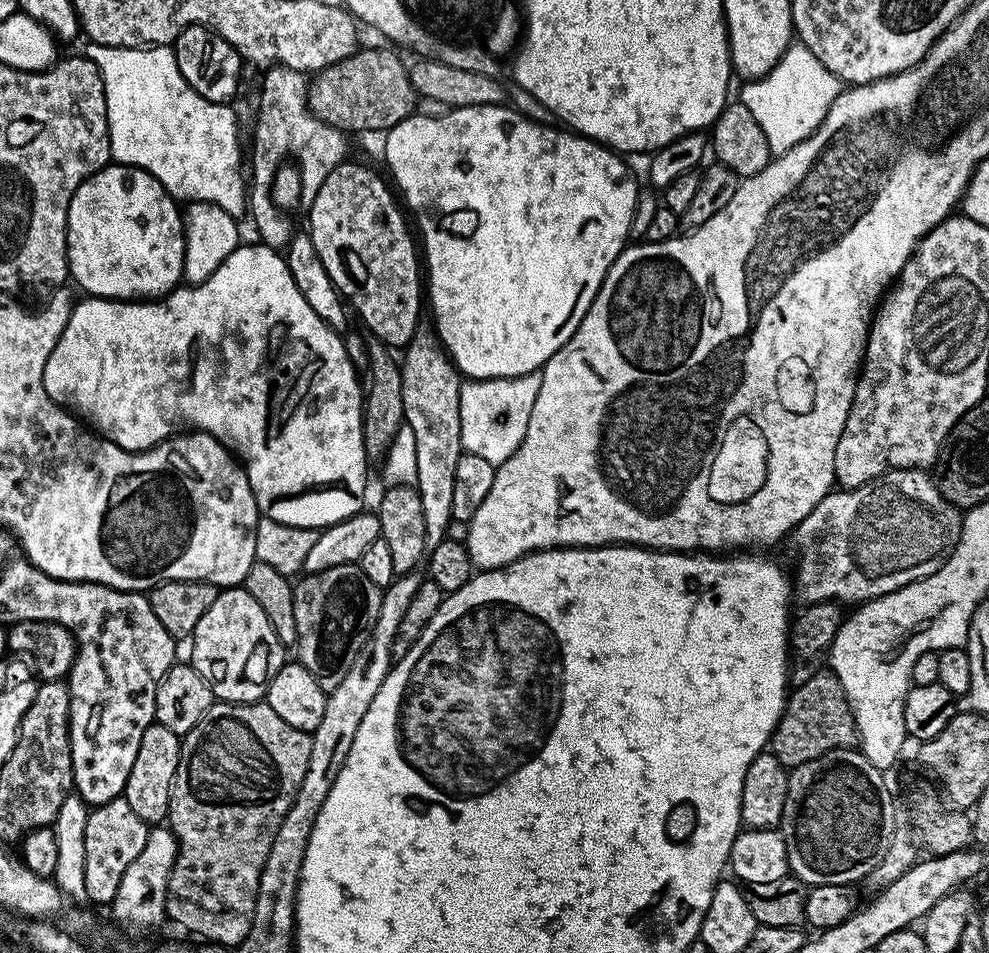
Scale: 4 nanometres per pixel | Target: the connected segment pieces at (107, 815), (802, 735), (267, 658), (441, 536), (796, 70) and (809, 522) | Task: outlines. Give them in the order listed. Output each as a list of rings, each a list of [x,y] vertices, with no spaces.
[[[123,798],[95,805],[89,811],[86,822],[86,894],[91,903],[111,905],[114,894],[118,894],[122,874],[126,874],[130,862],[134,862],[134,858],[138,858],[138,854],[142,854],[142,846],[146,846],[149,831],[149,825],[144,824],[142,818],[138,818],[138,814],[134,814],[134,810],[130,810],[130,806]]]
[[[825,670],[814,674],[814,678],[810,678],[810,682],[802,682],[802,686],[791,689],[782,718],[772,732],[770,751],[773,756],[778,758],[778,762],[782,762],[785,768],[791,770],[802,766],[802,762],[810,762],[835,748],[853,747],[857,740],[856,719],[852,713],[850,702],[846,698],[846,690],[842,690],[842,682],[838,678],[838,674]]]
[[[242,586],[226,588],[214,598],[214,606],[202,614],[202,622],[190,637],[190,663],[212,688],[212,695],[225,704],[254,704],[268,695],[268,681],[286,663],[285,645],[274,634],[274,626],[262,614],[262,606]]]
[[[421,322],[416,326],[411,342],[403,349],[399,361],[402,378],[402,410],[405,425],[414,430],[414,458],[418,462],[418,478],[414,485],[422,498],[422,514],[426,518],[426,542],[429,549],[441,544],[448,534],[448,525],[453,523],[452,507],[454,506],[454,470],[458,470],[458,458],[464,452],[462,446],[462,418],[460,417],[460,386],[462,377],[456,371],[448,353],[436,335],[431,323]]]
[[[799,42],[789,44],[782,58],[773,68],[758,80],[749,80],[743,85],[738,96],[739,103],[754,114],[758,126],[762,126],[762,134],[766,134],[766,142],[770,142],[773,154],[779,154],[798,146],[826,118],[834,98],[842,91],[842,82],[806,46]]]
[[[894,468],[857,488],[828,492],[826,498],[802,518],[790,536],[800,555],[796,576],[794,572],[795,595],[799,599],[801,596],[805,605],[834,600],[844,606],[856,606],[877,600],[938,571],[960,540],[961,523],[961,509],[946,502],[935,479],[918,468]]]

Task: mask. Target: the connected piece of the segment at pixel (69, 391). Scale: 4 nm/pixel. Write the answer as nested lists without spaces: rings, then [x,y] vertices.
[[[248,242],[241,243],[240,247],[234,249],[226,258],[226,262],[222,262],[222,266],[218,266],[218,270],[214,270],[214,274],[210,274],[208,280],[191,286],[177,286],[173,288],[167,296],[157,299],[155,302],[129,302],[126,300],[106,300],[103,298],[84,298],[82,302],[80,300],[79,303],[73,307],[69,320],[65,324],[65,329],[62,330],[62,334],[56,344],[54,344],[49,360],[46,362],[44,370],[44,389],[46,390],[46,394],[50,394],[50,398],[55,404],[60,405],[62,408],[75,410],[81,421],[87,422],[99,435],[103,436],[105,440],[114,441],[119,448],[125,448],[127,452],[145,452],[146,449],[152,448],[155,444],[161,444],[162,441],[170,439],[171,436],[183,433],[187,428],[197,432],[210,433],[214,439],[220,441],[225,448],[235,453],[242,461],[244,473],[248,475],[248,481],[252,487],[252,493],[256,499],[256,505],[258,506],[261,516],[269,516],[274,522],[282,522],[286,526],[323,530],[329,528],[331,524],[337,524],[346,518],[350,518],[355,512],[359,512],[365,507],[363,500],[364,487],[368,484],[368,467],[370,467],[370,461],[368,455],[364,452],[364,443],[362,442],[362,418],[364,417],[364,397],[366,392],[362,384],[360,388],[360,380],[356,377],[359,376],[358,369],[350,362],[350,358],[346,354],[346,346],[344,345],[341,333],[333,330],[326,322],[322,322],[322,318],[318,318],[318,314],[314,314],[314,310],[310,310],[310,302],[306,302],[306,298],[302,298],[298,286],[294,286],[294,278],[288,269],[287,259],[285,259],[277,249],[270,248],[263,242],[255,243],[256,244],[248,244]]]

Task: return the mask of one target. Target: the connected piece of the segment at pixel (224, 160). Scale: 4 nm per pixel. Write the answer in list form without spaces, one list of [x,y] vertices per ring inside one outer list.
[[[89,43],[86,55],[89,60],[98,66],[102,74],[102,82],[106,90],[106,114],[108,115],[108,133],[110,134],[110,146],[112,147],[112,160],[117,164],[129,164],[132,168],[141,168],[153,176],[158,183],[180,202],[203,202],[216,204],[222,210],[226,210],[231,216],[243,217],[250,208],[250,192],[246,187],[246,176],[240,173],[240,140],[236,137],[236,112],[228,104],[215,104],[202,94],[198,94],[182,78],[182,70],[178,70],[176,53],[168,46],[149,46],[147,48],[111,48],[101,44]]]

